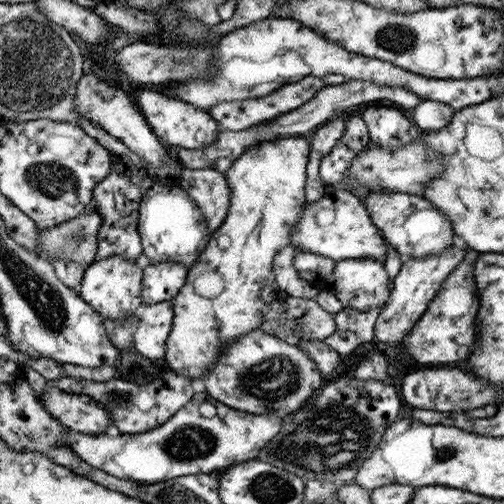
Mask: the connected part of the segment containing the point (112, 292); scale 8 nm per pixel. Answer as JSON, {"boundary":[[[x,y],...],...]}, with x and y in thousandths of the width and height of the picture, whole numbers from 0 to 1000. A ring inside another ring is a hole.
{"boundary":[[[216,508],[204,516],[187,516],[165,534],[161,560],[153,567],[155,585],[194,619],[204,633],[256,635],[268,615],[280,607],[278,567],[284,542],[282,520],[248,516],[240,508]]]}

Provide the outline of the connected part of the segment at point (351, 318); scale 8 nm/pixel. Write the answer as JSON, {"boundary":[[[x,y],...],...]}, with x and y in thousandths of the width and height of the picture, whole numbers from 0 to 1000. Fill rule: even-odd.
{"boundary":[[[762,605],[712,617],[679,609],[661,627],[667,655],[651,671],[637,673],[675,706],[692,702],[708,687],[734,679],[742,669],[742,643]]]}

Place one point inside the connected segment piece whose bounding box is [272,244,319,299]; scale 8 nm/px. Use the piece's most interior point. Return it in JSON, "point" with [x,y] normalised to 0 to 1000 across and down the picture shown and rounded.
{"point":[575,563]}

